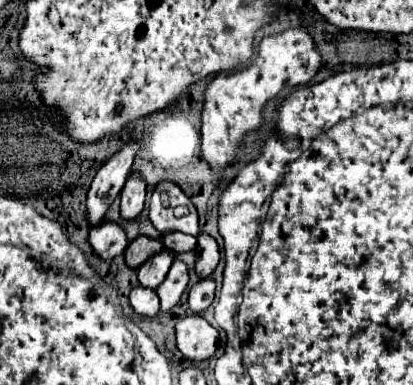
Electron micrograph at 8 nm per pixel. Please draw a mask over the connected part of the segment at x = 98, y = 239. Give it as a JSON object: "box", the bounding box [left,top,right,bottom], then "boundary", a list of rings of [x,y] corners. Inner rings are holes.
{"box":[89,222,129,260],"boundary":[[[103,222],[97,230],[89,232],[89,244],[93,248],[93,254],[101,260],[113,260],[115,256],[123,254],[129,246],[125,232],[115,222]]]}

